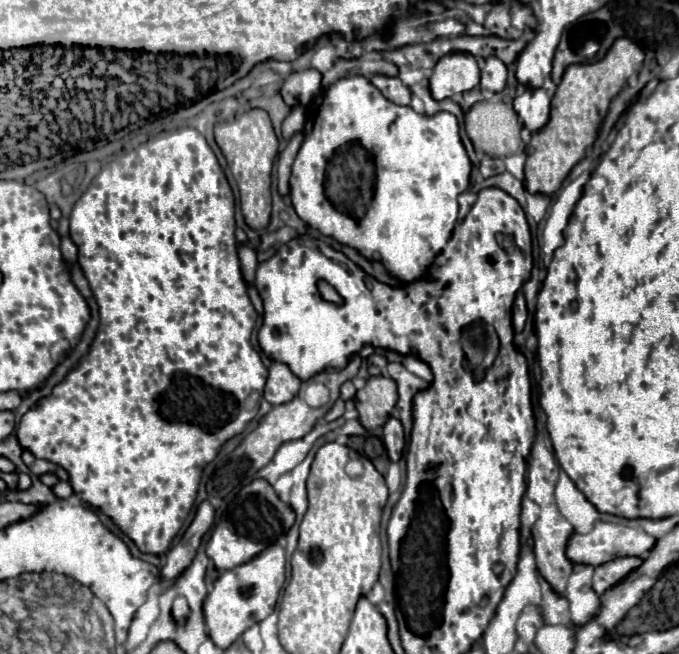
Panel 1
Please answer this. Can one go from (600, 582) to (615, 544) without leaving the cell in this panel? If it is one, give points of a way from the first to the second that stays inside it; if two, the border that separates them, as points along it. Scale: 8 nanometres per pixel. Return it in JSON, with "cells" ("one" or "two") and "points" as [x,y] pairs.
{"cells":"two","points":[[595,567],[601,566],[602,564],[607,564],[608,562],[610,562],[610,560],[625,558],[626,556],[645,558]]}

